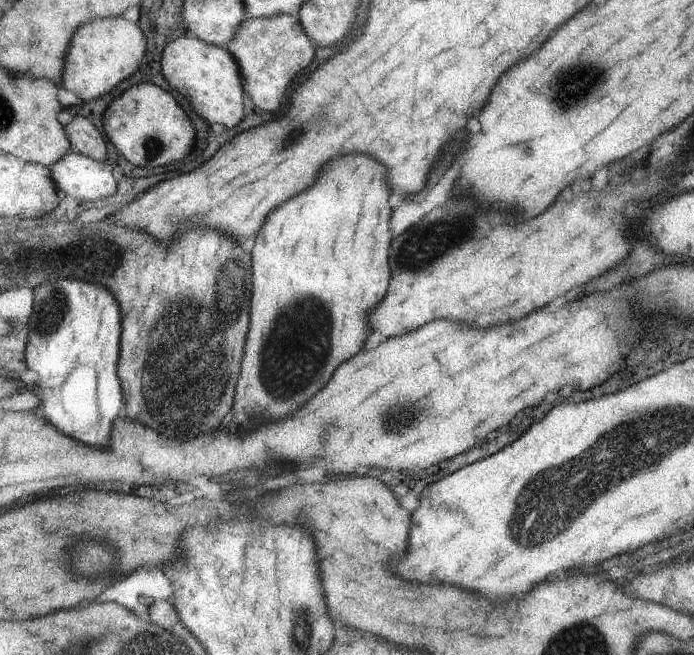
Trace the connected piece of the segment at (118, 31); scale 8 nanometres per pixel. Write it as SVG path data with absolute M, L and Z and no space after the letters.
M107 18L95 20L75 34L75 40L67 58L67 74L63 86L73 94L79 94L85 102L99 100L111 94L123 80L133 76L147 54L149 38L145 30L137 22L129 22L127 18Z

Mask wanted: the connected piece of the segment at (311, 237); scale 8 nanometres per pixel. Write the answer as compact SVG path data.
M351 154L347 158L337 158L335 162L329 162L325 166L325 172L319 176L319 182L311 186L311 190L305 190L303 194L295 196L291 202L275 210L271 218L267 218L267 226L263 232L259 232L259 238L255 240L253 248L253 304L251 304L251 334L247 336L247 354L243 360L243 372L237 382L237 398L233 406L233 418L229 430L239 432L241 436L257 430L263 424L283 420L285 416L295 414L303 404L307 404L317 392L321 392L327 382L331 380L333 372L339 368L341 362L351 358L353 354L361 352L365 348L365 342L371 338L375 326L371 326L369 316L375 314L375 310L385 302L391 290L391 266L389 266L389 252L391 252L391 214L393 208L389 204L391 200L391 190L385 182L385 166L369 156L361 154Z

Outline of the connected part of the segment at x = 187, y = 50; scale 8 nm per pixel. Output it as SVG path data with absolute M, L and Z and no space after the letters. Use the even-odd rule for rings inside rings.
M187 34L167 46L163 56L163 72L177 92L183 94L195 112L209 124L217 122L225 128L237 128L245 120L249 112L247 100L251 100L251 96L245 88L243 68L229 48L219 48Z

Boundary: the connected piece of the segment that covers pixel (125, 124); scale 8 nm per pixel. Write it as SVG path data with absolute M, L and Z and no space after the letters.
M157 84L133 86L105 112L105 134L139 168L163 168L189 156L197 142L197 128L175 96Z

